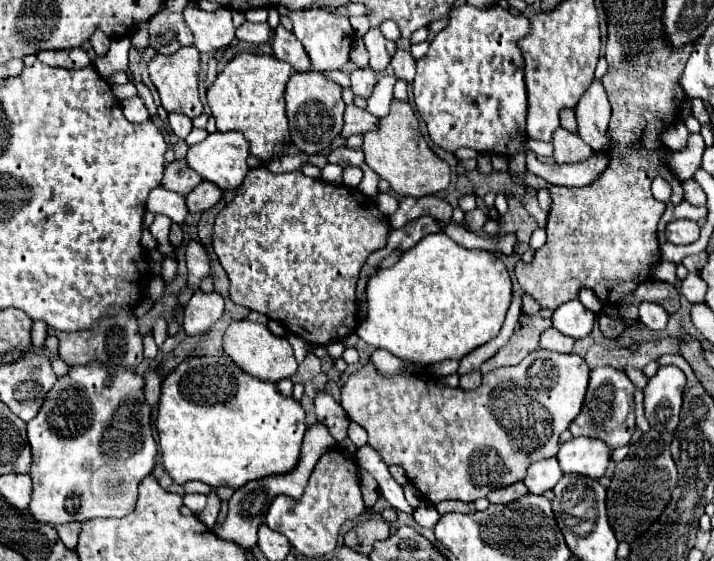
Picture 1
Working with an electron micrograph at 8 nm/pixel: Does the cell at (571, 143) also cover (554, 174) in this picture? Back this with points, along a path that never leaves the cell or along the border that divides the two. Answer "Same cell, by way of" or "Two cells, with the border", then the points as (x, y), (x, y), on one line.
Two cells, with the border (556, 163), (561, 165), (577, 164), (582, 162), (582, 160), (586, 160), (586, 158), (590, 158), (593, 152)

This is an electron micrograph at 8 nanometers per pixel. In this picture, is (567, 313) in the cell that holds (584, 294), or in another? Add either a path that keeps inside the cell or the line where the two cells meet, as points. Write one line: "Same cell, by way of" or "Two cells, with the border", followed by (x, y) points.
Two cells, with the border (578, 299), (586, 308), (588, 308), (588, 310), (591, 310), (596, 314)

